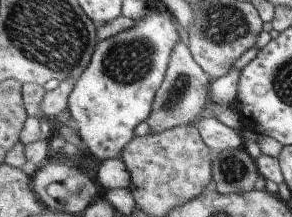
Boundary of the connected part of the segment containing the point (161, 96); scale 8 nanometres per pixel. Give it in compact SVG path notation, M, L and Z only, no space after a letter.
M182 42L177 44L172 53L172 60L164 83L160 87L160 91L156 93L151 115L146 121L150 126L151 133L159 134L177 126L188 126L196 121L197 117L202 116L210 106L212 84L211 78L193 57L190 47Z

